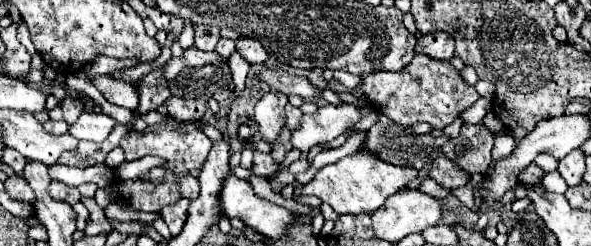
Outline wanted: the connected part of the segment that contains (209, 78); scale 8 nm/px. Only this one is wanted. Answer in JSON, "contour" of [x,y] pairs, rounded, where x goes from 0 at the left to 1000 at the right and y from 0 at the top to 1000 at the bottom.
{"contour":[[[318,195],[305,236],[288,236],[274,268],[277,317],[284,333],[284,358],[291,390],[318,398],[318,407],[369,407],[369,415],[386,415],[396,398],[396,341],[389,317],[389,276],[386,260],[376,252],[376,228],[365,211],[342,211],[335,195]]]}

